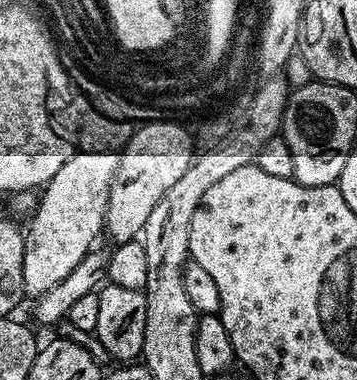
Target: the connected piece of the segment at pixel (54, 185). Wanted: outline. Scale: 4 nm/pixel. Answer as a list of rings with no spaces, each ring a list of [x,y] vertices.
[[[84,152],[70,153],[69,159],[55,172],[55,176],[49,182],[46,182],[40,191],[41,200],[37,211],[33,214],[33,219],[29,222],[29,230],[25,234],[25,251],[23,252],[23,284],[25,285],[26,295],[30,299],[36,300],[43,296],[45,292],[55,288],[59,280],[67,280],[79,264],[89,255],[89,251],[94,249],[97,237],[102,237],[105,229],[105,213],[109,207],[109,189],[115,180],[117,171],[116,153],[108,154],[87,154]]]

